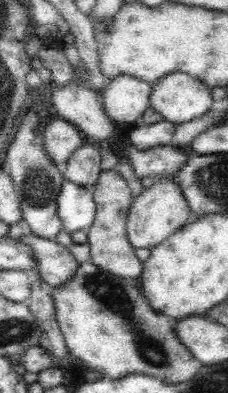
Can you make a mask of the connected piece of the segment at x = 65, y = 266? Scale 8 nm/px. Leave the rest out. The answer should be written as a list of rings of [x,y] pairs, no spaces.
[[[35,234],[23,235],[19,241],[29,245],[37,258],[37,273],[50,291],[71,281],[79,263],[67,247],[56,243],[55,239],[43,239]]]

